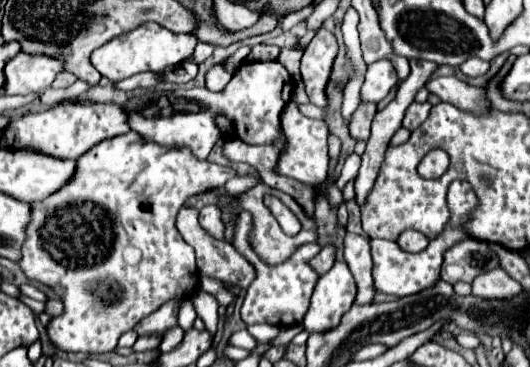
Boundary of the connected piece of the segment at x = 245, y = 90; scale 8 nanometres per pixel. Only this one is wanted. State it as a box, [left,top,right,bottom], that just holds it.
[125,60,293,160]

